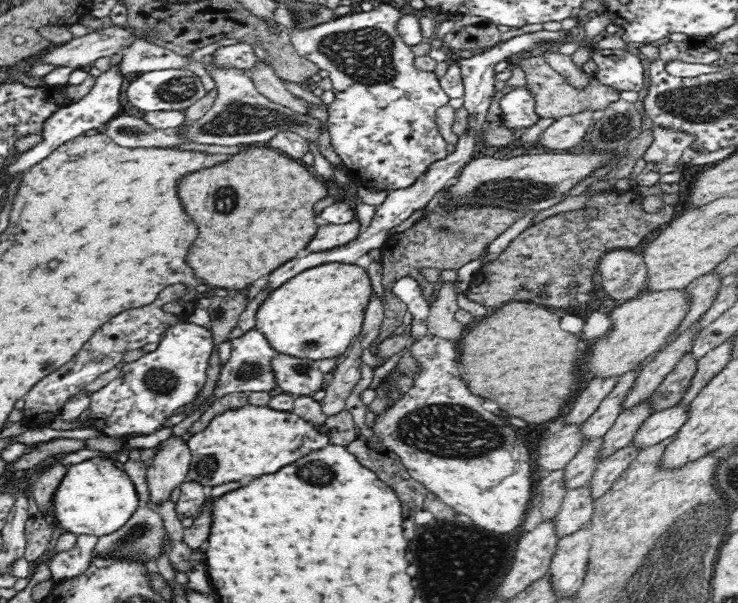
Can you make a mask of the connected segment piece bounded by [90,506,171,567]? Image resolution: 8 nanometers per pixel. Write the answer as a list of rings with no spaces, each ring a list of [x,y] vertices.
[[[139,506],[122,528],[118,528],[112,534],[95,538],[90,562],[96,557],[104,557],[104,559],[138,561],[142,565],[153,567],[161,555],[168,555],[170,551],[171,537],[167,534],[162,517],[152,506]]]

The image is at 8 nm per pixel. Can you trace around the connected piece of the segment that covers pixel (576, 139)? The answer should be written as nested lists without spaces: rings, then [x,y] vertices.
[[[584,111],[574,116],[566,115],[562,119],[554,120],[537,142],[552,150],[572,148],[584,140],[595,116],[597,115],[592,111]]]

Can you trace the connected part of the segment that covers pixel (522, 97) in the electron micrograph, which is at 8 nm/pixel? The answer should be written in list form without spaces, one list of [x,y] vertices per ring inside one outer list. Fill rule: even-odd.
[[[516,87],[515,90],[504,94],[498,105],[501,108],[501,121],[510,130],[528,128],[538,122],[533,95],[525,87]]]

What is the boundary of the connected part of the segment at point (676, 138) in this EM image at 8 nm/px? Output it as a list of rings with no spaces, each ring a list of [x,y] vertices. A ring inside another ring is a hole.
[[[655,127],[652,144],[643,154],[646,169],[655,170],[660,174],[681,169],[678,158],[682,156],[684,148],[690,147],[692,142],[694,142],[694,135]]]

